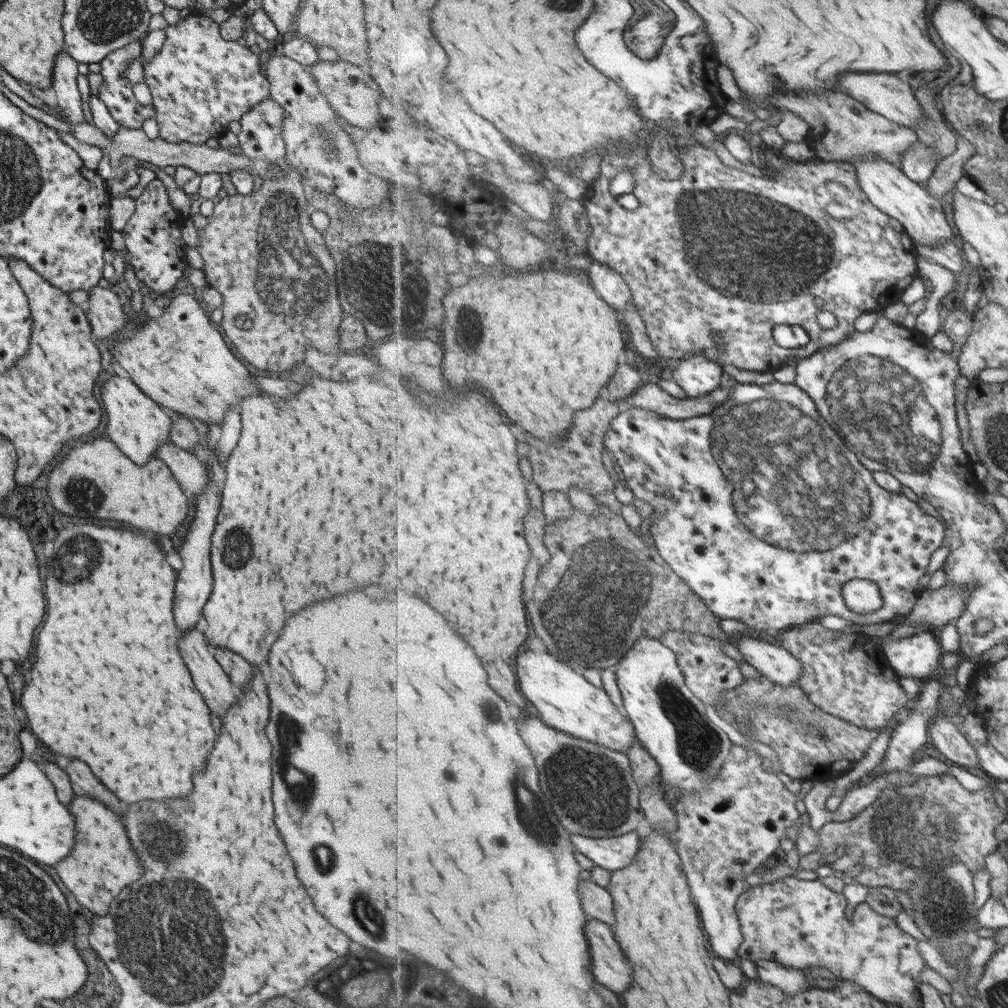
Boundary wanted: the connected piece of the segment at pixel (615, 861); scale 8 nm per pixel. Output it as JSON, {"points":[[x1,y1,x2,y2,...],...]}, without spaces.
{"points":[[631,832,618,837,593,838,573,833,571,839,576,850,595,862,596,866,614,871,629,866,639,852,642,832]]}

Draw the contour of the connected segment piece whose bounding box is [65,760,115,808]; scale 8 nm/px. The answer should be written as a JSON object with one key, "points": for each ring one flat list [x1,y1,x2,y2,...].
{"points":[[71,760,67,766,65,766,65,772,69,776,69,782,71,782,71,790,75,794,85,794,85,796,93,796,97,798,99,802,103,802,105,806,113,806,115,798,109,790,105,790,97,778,89,772,89,768,81,762,81,760]]}

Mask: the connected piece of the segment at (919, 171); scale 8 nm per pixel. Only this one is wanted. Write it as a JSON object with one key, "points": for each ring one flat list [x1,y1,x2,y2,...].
{"points":[[920,139,917,144,911,146,911,150,905,152,901,167,913,182,927,182,941,161,937,158,937,150,931,146,925,146]]}

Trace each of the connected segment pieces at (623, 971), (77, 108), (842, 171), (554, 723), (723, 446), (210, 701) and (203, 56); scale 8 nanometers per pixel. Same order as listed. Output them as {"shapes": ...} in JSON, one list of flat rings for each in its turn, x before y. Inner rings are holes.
{"shapes":[[[590,917,586,922,585,934,590,940,590,968,594,978,615,992,624,993,631,986,633,974,621,946,613,936,611,925]],[[64,51,54,56,51,88,55,91,56,106,62,113,66,114,69,123,85,121,81,94,79,94,76,86,77,64,78,62,75,62]],[[678,143,676,148,684,172,678,179,661,178,657,172,653,171,651,160,646,157,644,150,640,151,639,148,625,146,623,150,603,156,599,162,599,177,588,185,583,197,584,209,591,227,590,236,587,239,590,257,602,263,609,263,609,266,620,272,627,281,632,290,633,303,645,319,649,338,654,342,654,347,661,358,681,359,698,352,721,364,734,364,743,370,773,373,783,365,787,358,797,356,805,359,825,347,841,342,847,335,855,332,855,321,859,316,867,312,883,311,889,305,899,302,903,290,919,276,917,262,919,252,911,235,907,233,900,221,885,216,883,212,879,214,875,205,871,210,871,216,875,222,869,222,875,226,867,226,867,222,865,222,863,230,867,232,869,228,875,228,875,230,879,230,879,236,877,236,877,240,873,240,873,244,869,244,871,238,867,238,867,234,863,234,863,240,867,240,867,244,861,240,861,248,857,248,857,250,865,252,865,256,867,256,865,262,863,260,851,262,847,258,833,260,833,250,831,250,833,246,831,246,829,238,823,234,823,230,819,230,819,226,809,218,807,206,817,206,815,200,811,202,811,198,815,198,813,182,817,182,817,180,845,182,847,186,853,188,853,192,861,192,857,169,851,162,826,161,817,157,806,161,794,161,785,159,780,150,777,151,777,156,784,159,784,169,768,170,766,175,754,176,749,172,722,167,714,152,700,144,691,143,685,148,680,146,683,146,683,143],[629,164,635,169,636,176,635,192,632,194,639,200,639,206,633,211,623,209,617,203,619,196,609,192,611,181,619,174,619,171],[717,188,741,190,741,192,751,192,751,194,741,196,741,192,727,192,727,190,717,192],[695,268,699,274,703,274,701,270,707,272,705,274,707,284,713,284,719,290,727,290,727,292,731,290,733,294,735,294,735,286,737,286,737,290,739,290,737,296,741,296,741,298,723,298,723,296,719,298,717,296,715,304,717,304,717,308,721,306,723,312,699,312,697,316,705,318,699,322,699,326,697,326,697,320,689,322,689,316,693,318,693,312,687,314,687,320,685,320,685,316,681,318,681,314,677,314,677,312,669,312,669,306,673,306,673,304,669,302,671,290,667,292,667,284,675,284,679,294,673,292,673,296,679,296,677,304,683,304,681,298,687,298,689,292,701,292,697,288,709,288,697,276],[743,298,749,298,749,300,793,298,793,300,779,302,779,304,777,302,775,304,759,304,759,302,749,302],[819,312,831,312,836,317,836,327,823,329,823,326,817,322],[778,324,802,326,810,334,810,341,798,349,779,346,773,336,774,326],[715,332,720,332,723,338,723,347,720,349,715,347,713,339]],[[521,652,519,658,519,678,521,690,527,700,536,708,536,715,549,726,572,734,575,738,596,742,597,744,627,753,637,739,636,728,630,719,611,702,602,687,587,682,585,676,577,672,569,663,563,662,554,654,533,654]],[[775,381,767,385,738,383,732,387,730,399,711,414,682,421,674,421,644,408,625,407,608,428,605,444,614,468,628,483,634,495,653,506,654,518,649,530,655,540,655,545,660,550,660,556,673,568,673,572,685,580,707,603,711,612,721,619,737,620,754,629,781,630,827,615,839,616,854,624,873,625,893,621,899,616,909,614,917,605,919,599,917,594,920,593,919,580,925,576,931,556,935,554,935,550,944,546,943,542,947,542,942,519,927,515,917,501,909,500,903,493,885,490,885,487,876,481,874,471,858,459,857,454,847,444,843,435,839,434,838,430,823,418,809,393,797,386,795,382,779,384],[807,514,811,514,813,518,809,520],[856,579,864,579,879,585,885,604,875,612,867,614,851,610,845,602,843,586]],[[195,628,185,630,177,640,177,648,207,708,215,716,223,716,225,710,236,701,238,693,213,656,207,652,203,634]],[[188,14,185,18,180,20,177,24,167,25,167,37,163,41,162,47,149,59,143,61,142,72,143,72,143,83,147,85,149,93,151,93,151,105,153,105,152,119,155,120,158,128,159,137,169,143,183,143,189,142,191,144,204,145,209,138,218,138,222,132,227,129,227,124,231,120,239,120,240,116,247,112,249,108,257,106,261,100,268,98,268,83,265,78,262,67,263,55,256,55,251,53,249,49,244,45,239,44,235,41,226,41,221,38,218,31,218,24,211,21,211,19,201,14]]]}

